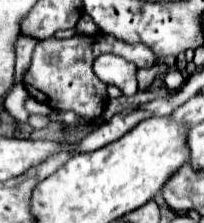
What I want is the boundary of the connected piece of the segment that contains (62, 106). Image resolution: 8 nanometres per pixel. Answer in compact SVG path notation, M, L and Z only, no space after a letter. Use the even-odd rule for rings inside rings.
M76 34L66 40L48 38L48 40L40 40L38 46L34 48L32 66L24 76L24 86L32 98L50 106L52 110L72 110L78 116L92 122L102 116L104 106L108 102L108 92L106 92L108 84L98 80L92 68L94 60L106 52L122 54L126 60L132 60L138 68L152 68L158 64L158 58L150 46L140 42L130 44L110 34L92 34L92 36Z

